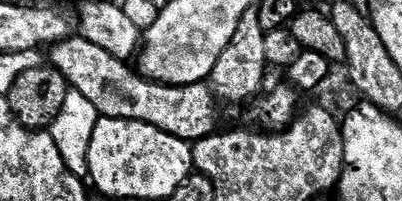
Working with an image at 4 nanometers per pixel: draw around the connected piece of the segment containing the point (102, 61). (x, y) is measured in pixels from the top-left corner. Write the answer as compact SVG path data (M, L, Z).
M81 36L62 38L50 47L49 66L61 72L70 89L81 92L81 96L85 96L104 118L153 124L153 128L161 128L161 132L169 132L169 136L177 136L192 144L216 133L217 99L210 85L198 82L188 86L166 86L164 82L152 82L132 67L131 71L124 59L109 56L105 48L97 48L97 44L89 44L89 40Z

